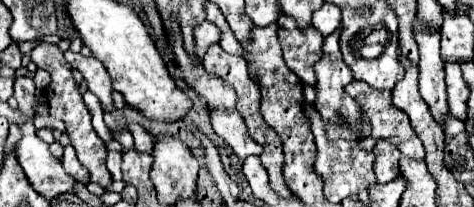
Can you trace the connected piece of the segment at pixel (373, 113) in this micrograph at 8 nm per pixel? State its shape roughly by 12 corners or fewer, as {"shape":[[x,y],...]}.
{"shape":[[351,81],[345,93],[369,117],[371,151],[387,139],[405,157],[425,157],[409,117],[393,107],[389,91]]}

